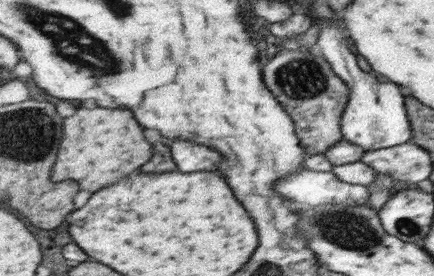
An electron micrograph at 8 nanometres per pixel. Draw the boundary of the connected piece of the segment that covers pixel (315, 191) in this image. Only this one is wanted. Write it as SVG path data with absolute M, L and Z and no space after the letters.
M305 167L294 174L279 178L274 183L279 195L298 206L367 204L367 186L341 181L332 171L313 171Z

